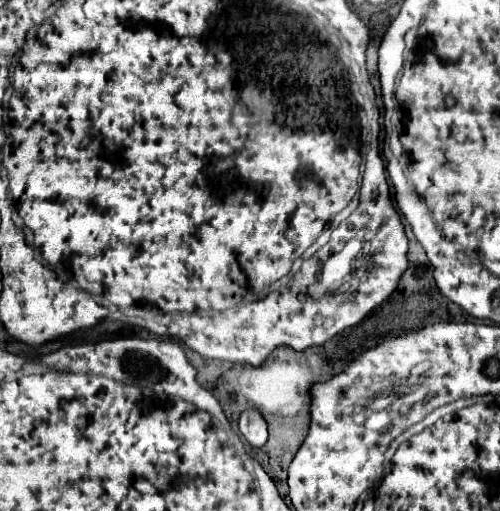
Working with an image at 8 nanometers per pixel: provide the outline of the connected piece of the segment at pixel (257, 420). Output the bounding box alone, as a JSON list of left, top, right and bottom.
[239,408,267,448]

